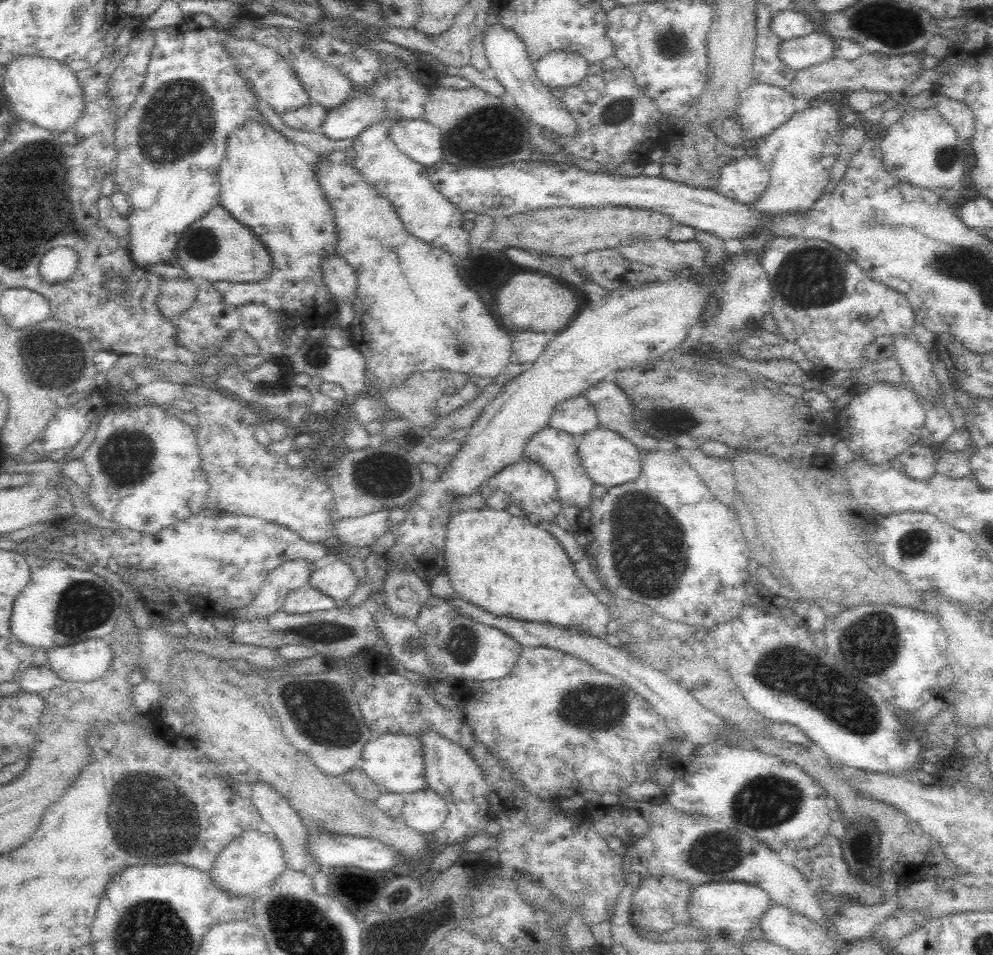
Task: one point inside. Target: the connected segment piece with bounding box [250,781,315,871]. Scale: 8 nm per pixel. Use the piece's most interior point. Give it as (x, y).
(275, 811)

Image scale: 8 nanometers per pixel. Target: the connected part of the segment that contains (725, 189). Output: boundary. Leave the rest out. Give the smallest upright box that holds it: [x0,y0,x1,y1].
[712,156,768,205]

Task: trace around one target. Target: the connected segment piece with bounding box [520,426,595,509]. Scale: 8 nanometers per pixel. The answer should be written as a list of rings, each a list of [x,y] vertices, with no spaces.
[[[546,426],[546,428],[542,428],[540,432],[534,434],[526,442],[526,448],[524,448],[520,461],[522,459],[536,461],[536,463],[540,463],[546,471],[552,474],[558,486],[557,495],[559,496],[559,501],[564,507],[578,506],[578,508],[584,509],[590,506],[590,503],[593,501],[590,494],[595,485],[580,462],[578,440],[574,435]]]

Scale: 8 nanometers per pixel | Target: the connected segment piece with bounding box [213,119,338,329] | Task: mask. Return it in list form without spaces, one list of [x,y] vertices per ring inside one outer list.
[[[252,119],[238,127],[229,136],[225,157],[219,166],[218,180],[220,185],[220,204],[233,218],[238,218],[244,226],[250,226],[254,234],[268,247],[272,255],[273,268],[270,278],[254,283],[213,282],[214,288],[222,295],[224,302],[230,306],[244,306],[248,303],[262,304],[271,311],[282,314],[312,314],[305,317],[304,326],[324,327],[328,316],[336,314],[336,301],[327,291],[322,277],[322,262],[330,253],[336,253],[338,234],[334,213],[326,201],[321,186],[315,177],[312,164],[307,164],[296,153],[296,144],[271,127],[266,121]]]

